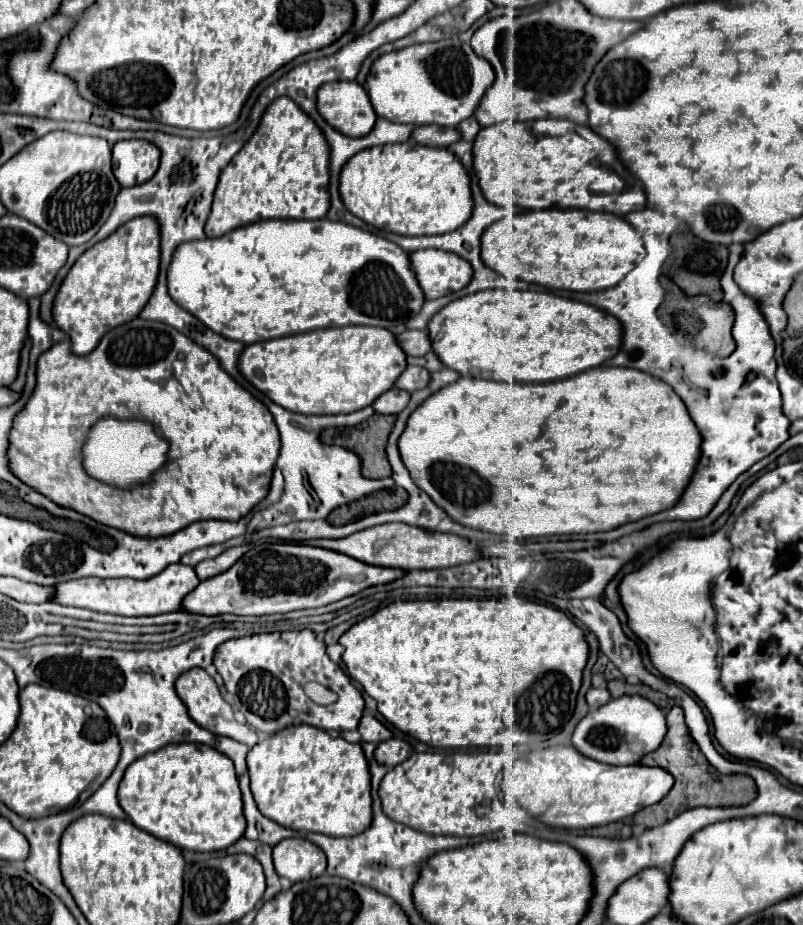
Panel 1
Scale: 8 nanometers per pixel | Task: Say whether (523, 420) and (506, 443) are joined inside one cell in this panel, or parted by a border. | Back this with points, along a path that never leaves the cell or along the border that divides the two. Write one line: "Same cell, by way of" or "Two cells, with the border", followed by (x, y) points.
Same cell, by way of (510, 429)

